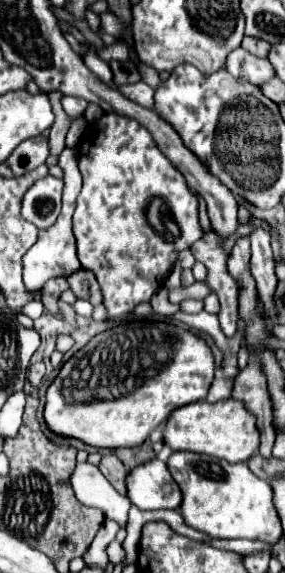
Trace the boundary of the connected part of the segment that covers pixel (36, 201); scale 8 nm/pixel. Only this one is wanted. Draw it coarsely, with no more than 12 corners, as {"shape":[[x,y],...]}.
{"shape":[[50,174],[22,198],[22,218],[40,230],[60,214],[62,184]]}

